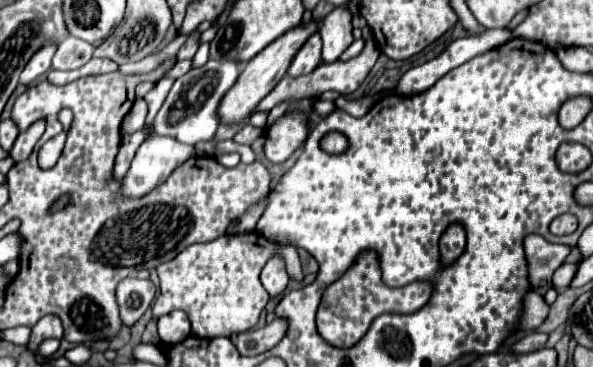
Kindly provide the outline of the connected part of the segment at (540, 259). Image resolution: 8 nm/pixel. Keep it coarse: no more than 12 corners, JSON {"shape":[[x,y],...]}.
{"shape":[[530,234],[524,250],[536,292],[552,286],[554,270],[572,248]]}

